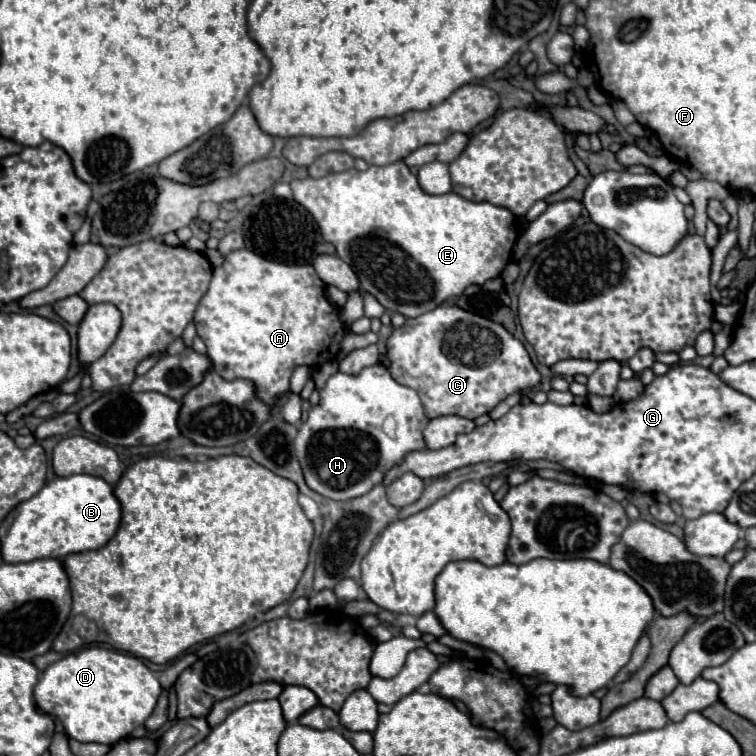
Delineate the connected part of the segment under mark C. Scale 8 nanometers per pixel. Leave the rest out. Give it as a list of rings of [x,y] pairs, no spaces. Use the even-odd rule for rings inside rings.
[[[450,304],[436,306],[434,310],[424,312],[416,318],[406,318],[404,326],[394,328],[386,346],[392,378],[418,392],[428,418],[456,414],[474,420],[482,414],[488,414],[506,396],[518,390],[536,388],[540,382],[540,374],[534,368],[524,344],[516,340],[502,324]]]

